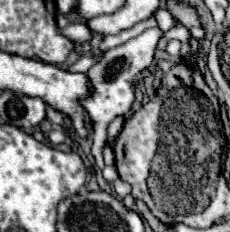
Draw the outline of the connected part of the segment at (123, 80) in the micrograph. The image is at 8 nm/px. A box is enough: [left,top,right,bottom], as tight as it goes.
[82,26,164,168]

